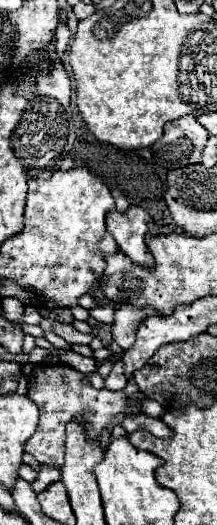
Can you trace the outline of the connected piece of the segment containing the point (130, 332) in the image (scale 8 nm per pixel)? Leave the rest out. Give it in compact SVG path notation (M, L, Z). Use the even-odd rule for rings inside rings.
M123 304L117 312L115 312L115 324L113 324L113 340L123 348L129 350L135 342L135 332L137 326L149 318L149 316L163 316L161 312L157 312L153 306L145 306L145 308L137 308L133 304Z

